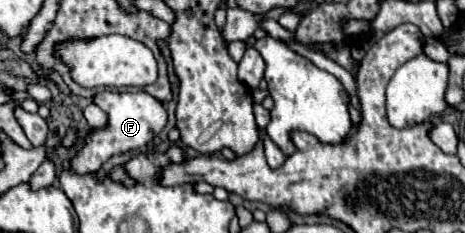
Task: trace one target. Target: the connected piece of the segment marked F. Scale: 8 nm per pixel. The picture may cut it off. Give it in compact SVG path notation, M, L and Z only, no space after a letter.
M103 91L103 93L95 95L93 101L95 101L95 105L101 105L101 109L109 115L109 119L107 119L105 127L93 129L93 131L89 131L85 135L81 149L71 159L69 169L73 169L73 173L81 173L81 175L93 173L103 163L107 163L111 157L145 147L167 125L165 107L145 91L135 91L135 93L131 93L131 91L123 91L123 93L119 93L119 91Z

